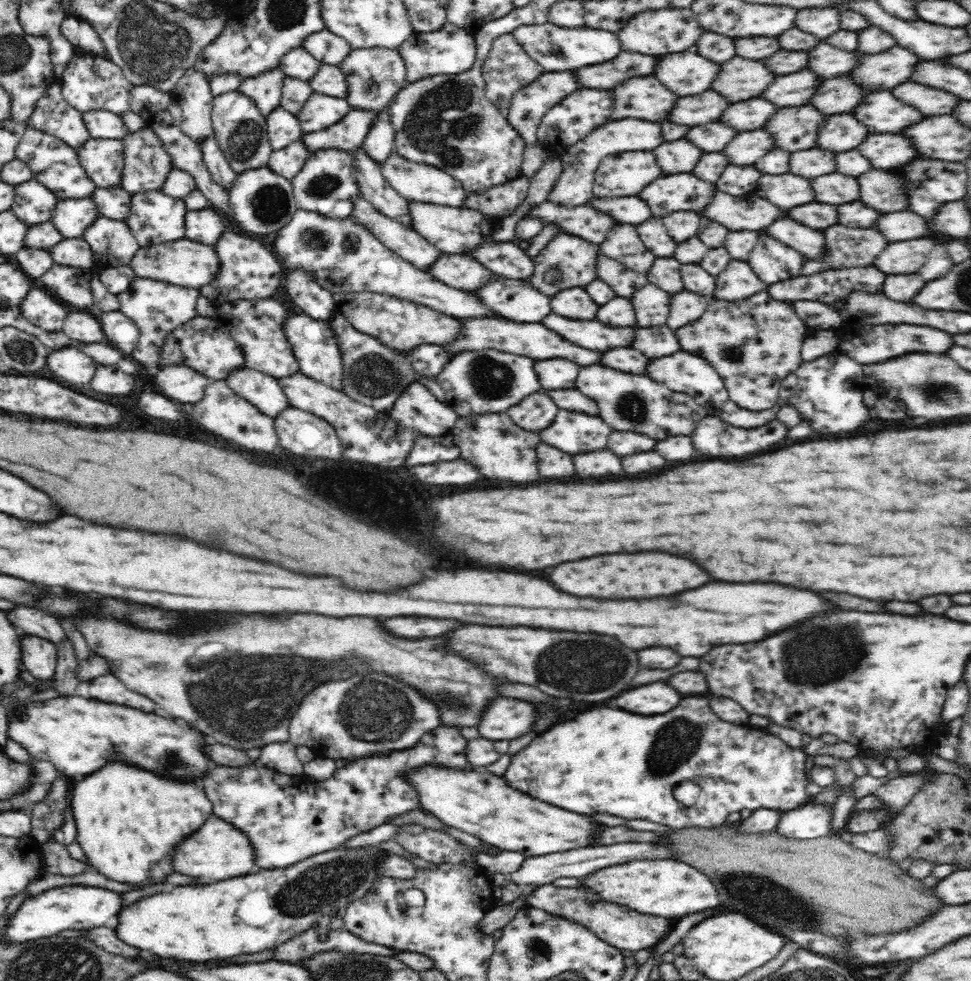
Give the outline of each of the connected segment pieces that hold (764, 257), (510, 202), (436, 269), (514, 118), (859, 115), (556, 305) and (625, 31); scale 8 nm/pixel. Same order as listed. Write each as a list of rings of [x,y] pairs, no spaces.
[[[762,233],[747,261],[756,276],[768,286],[800,276],[804,256],[786,243]]]
[[[521,177],[517,180],[493,186],[484,193],[468,193],[464,207],[484,213],[490,219],[505,219],[528,196],[529,178]]]
[[[441,253],[440,258],[428,268],[428,273],[448,286],[473,293],[494,276],[472,255],[448,253]]]
[[[574,71],[544,72],[532,84],[520,88],[518,93],[512,96],[510,106],[505,110],[508,123],[518,131],[526,145],[533,145],[538,142],[537,128],[546,111],[558,104],[565,96],[572,94],[576,89],[580,89],[580,81],[576,79]]]
[[[874,91],[866,94],[852,115],[874,134],[901,134],[902,130],[924,120],[927,116],[888,91]]]
[[[572,287],[558,291],[551,298],[554,314],[572,320],[594,320],[598,304],[592,302],[592,298],[584,288]]]
[[[688,8],[681,9],[662,9],[644,10],[636,14],[634,18],[628,20],[628,24],[618,30],[617,35],[620,39],[622,50],[640,53],[645,55],[661,56],[664,54],[674,54],[693,49],[698,38],[704,34],[694,11]]]

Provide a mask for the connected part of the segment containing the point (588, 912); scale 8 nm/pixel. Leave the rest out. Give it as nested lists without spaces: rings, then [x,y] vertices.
[[[545,884],[536,887],[536,890],[527,896],[527,906],[545,910],[550,914],[573,920],[574,922],[590,929],[598,938],[610,943],[620,950],[652,950],[675,927],[676,920],[640,914],[630,907],[619,904],[606,904],[606,901],[588,902],[588,892],[578,887],[560,887]]]

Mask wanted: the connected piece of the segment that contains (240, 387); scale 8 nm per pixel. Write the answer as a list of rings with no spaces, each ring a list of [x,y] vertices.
[[[245,366],[232,370],[225,380],[234,393],[272,418],[291,406],[278,379],[269,374]]]

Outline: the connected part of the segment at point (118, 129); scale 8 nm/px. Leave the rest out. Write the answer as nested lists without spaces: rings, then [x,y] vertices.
[[[88,110],[82,113],[82,119],[92,139],[123,140],[130,133],[122,117],[108,110]]]

